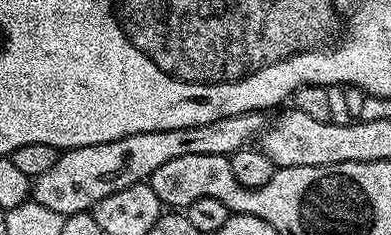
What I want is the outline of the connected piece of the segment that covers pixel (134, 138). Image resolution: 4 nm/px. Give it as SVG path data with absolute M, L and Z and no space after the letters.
M245 113L244 115L228 115L228 119L216 119L216 123L204 123L200 127L180 127L172 131L148 131L140 135L128 135L124 139L116 139L99 145L76 147L59 152L56 164L44 175L33 178L32 199L40 203L40 207L48 207L48 211L56 211L63 215L85 213L94 208L100 199L113 195L115 191L124 191L124 187L132 187L149 182L156 167L164 167L164 163L172 159L180 159L180 155L220 155L227 156L237 149L247 148L250 141L259 136L266 128L268 121L262 113Z

